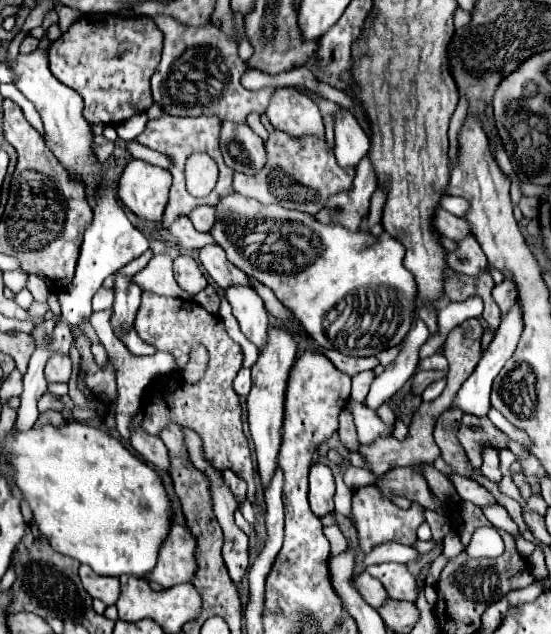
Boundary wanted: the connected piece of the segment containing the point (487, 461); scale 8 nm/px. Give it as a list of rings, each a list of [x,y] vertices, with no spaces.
[[[483,446],[483,464],[481,464],[481,472],[485,478],[489,478],[491,482],[499,482],[501,480],[501,470],[499,470],[499,452],[493,446]]]

